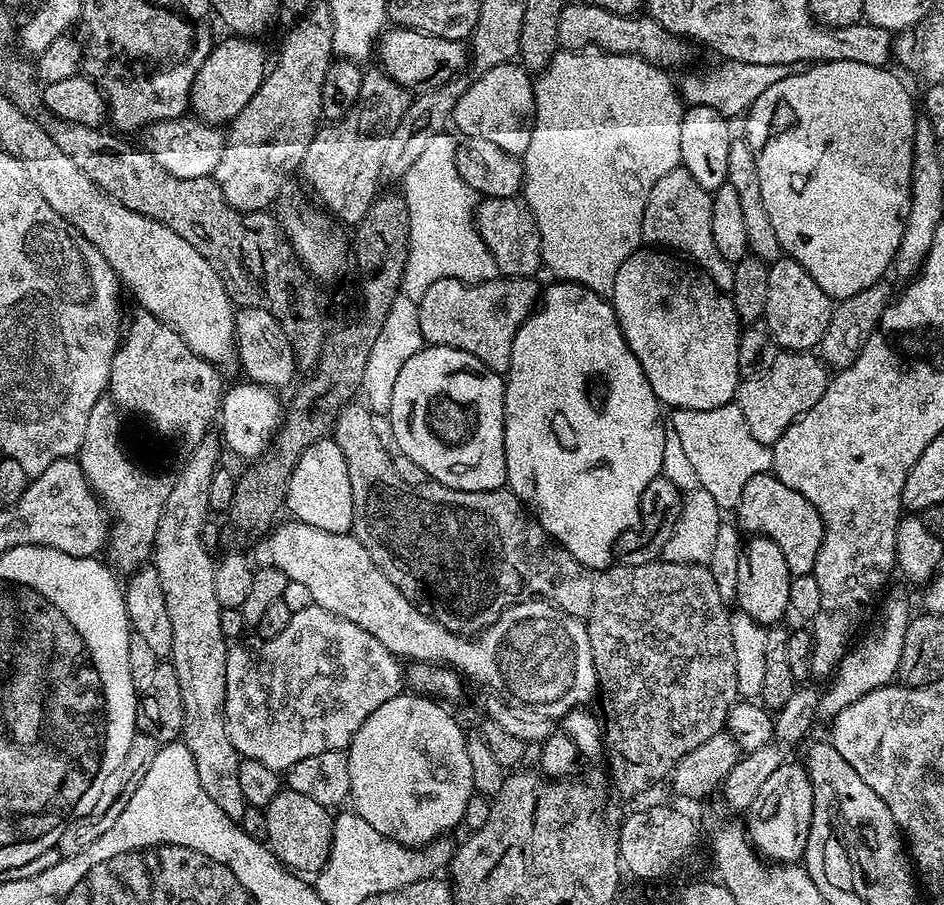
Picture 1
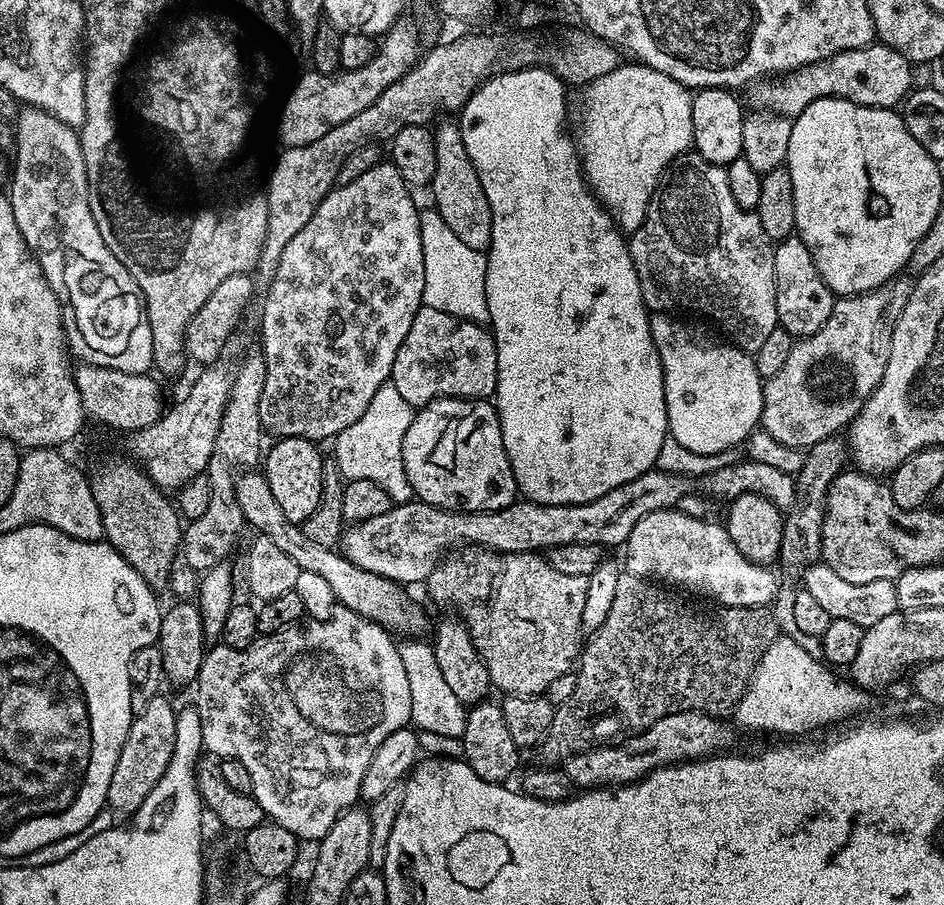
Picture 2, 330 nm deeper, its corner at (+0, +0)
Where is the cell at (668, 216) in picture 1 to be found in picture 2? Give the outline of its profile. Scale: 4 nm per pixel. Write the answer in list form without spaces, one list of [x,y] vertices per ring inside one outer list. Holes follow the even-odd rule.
[[[694,150],[673,160],[652,195],[644,224],[631,233],[628,249],[638,270],[644,304],[652,314],[672,314],[675,308],[701,312],[713,320],[731,343],[743,352],[754,354],[766,337],[778,327],[776,319],[776,283],[774,282],[774,241],[762,230],[755,211],[738,206],[730,194],[730,178],[725,165],[706,162]]]

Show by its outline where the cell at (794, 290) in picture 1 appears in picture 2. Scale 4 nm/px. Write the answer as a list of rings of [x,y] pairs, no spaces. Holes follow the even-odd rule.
[[[793,234],[775,245],[774,282],[776,283],[777,325],[792,335],[803,338],[822,330],[826,318],[830,318],[830,310],[836,305],[837,297],[822,282],[822,274],[818,274],[818,266],[814,266],[814,258],[810,258],[810,250],[806,250],[806,242]]]

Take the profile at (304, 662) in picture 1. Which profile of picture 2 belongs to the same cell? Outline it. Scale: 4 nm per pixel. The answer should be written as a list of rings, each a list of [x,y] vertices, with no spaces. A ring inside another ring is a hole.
[[[338,606],[334,614],[325,620],[305,619],[281,632],[257,635],[255,642],[245,648],[231,648],[220,642],[204,653],[204,660],[194,681],[194,707],[198,718],[202,718],[202,742],[205,749],[213,757],[242,762],[242,766],[246,766],[250,773],[251,796],[262,806],[265,817],[271,823],[286,826],[286,830],[290,830],[290,834],[294,834],[301,842],[319,842],[328,833],[330,826],[334,826],[344,809],[353,807],[360,800],[362,778],[366,775],[366,766],[370,766],[370,758],[374,758],[378,746],[382,746],[382,742],[386,742],[394,730],[405,727],[412,719],[410,681],[406,679],[406,666],[402,666],[397,641],[392,641],[391,635],[393,633],[384,625],[368,620],[354,610]]]

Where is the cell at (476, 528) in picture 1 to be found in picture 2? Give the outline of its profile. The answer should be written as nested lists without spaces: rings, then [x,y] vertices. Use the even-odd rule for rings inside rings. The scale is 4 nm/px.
[[[464,550],[456,555],[437,564],[428,575],[426,589],[434,603],[449,604],[456,611],[453,613],[463,620],[486,666],[493,689],[501,688],[501,693],[514,696],[539,696],[546,692],[554,678],[573,671],[582,651],[586,576],[562,574],[554,570],[543,555],[535,552]]]

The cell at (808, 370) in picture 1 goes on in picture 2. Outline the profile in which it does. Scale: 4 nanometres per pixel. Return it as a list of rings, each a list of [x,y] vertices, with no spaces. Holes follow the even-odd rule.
[[[885,284],[873,292],[841,296],[830,310],[830,318],[826,318],[822,330],[797,339],[793,343],[782,370],[764,380],[764,405],[760,415],[763,431],[768,432],[770,437],[784,446],[807,450],[847,429],[870,398],[872,391],[882,382],[882,374],[890,358],[892,328],[902,314],[902,309],[894,304],[896,300],[888,298],[890,296],[886,292]]]

